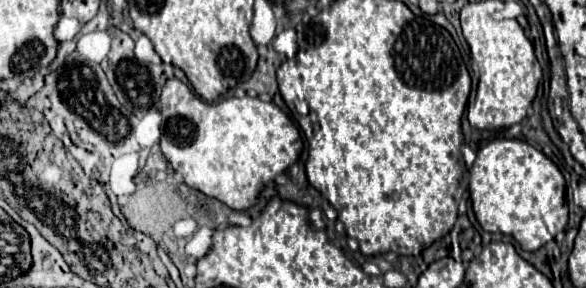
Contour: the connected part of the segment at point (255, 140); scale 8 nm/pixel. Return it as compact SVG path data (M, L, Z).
M177 78L167 80L161 92L161 116L163 116L163 134L161 134L161 152L167 162L181 172L187 186L203 192L205 196L217 198L227 204L231 210L247 210L257 204L261 190L285 172L291 164L297 162L303 140L289 116L277 108L273 102L261 102L259 98L225 98L221 102L203 102L197 98L187 84Z

